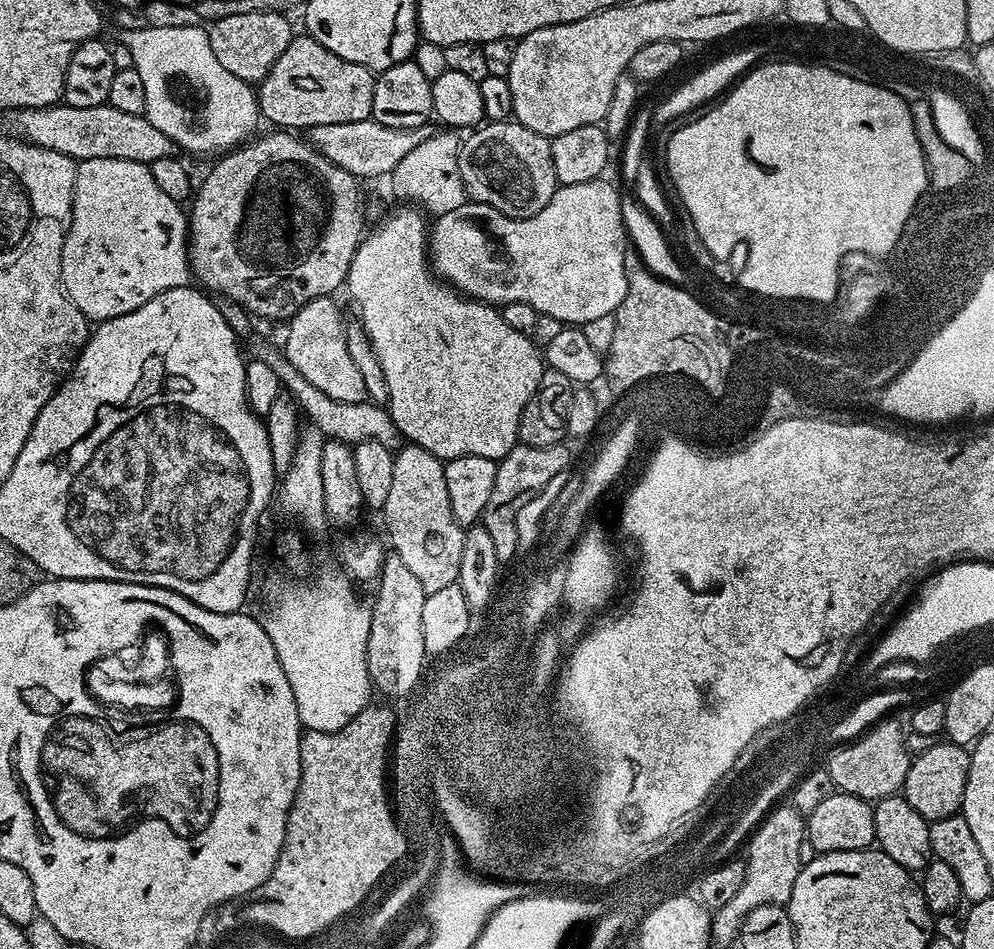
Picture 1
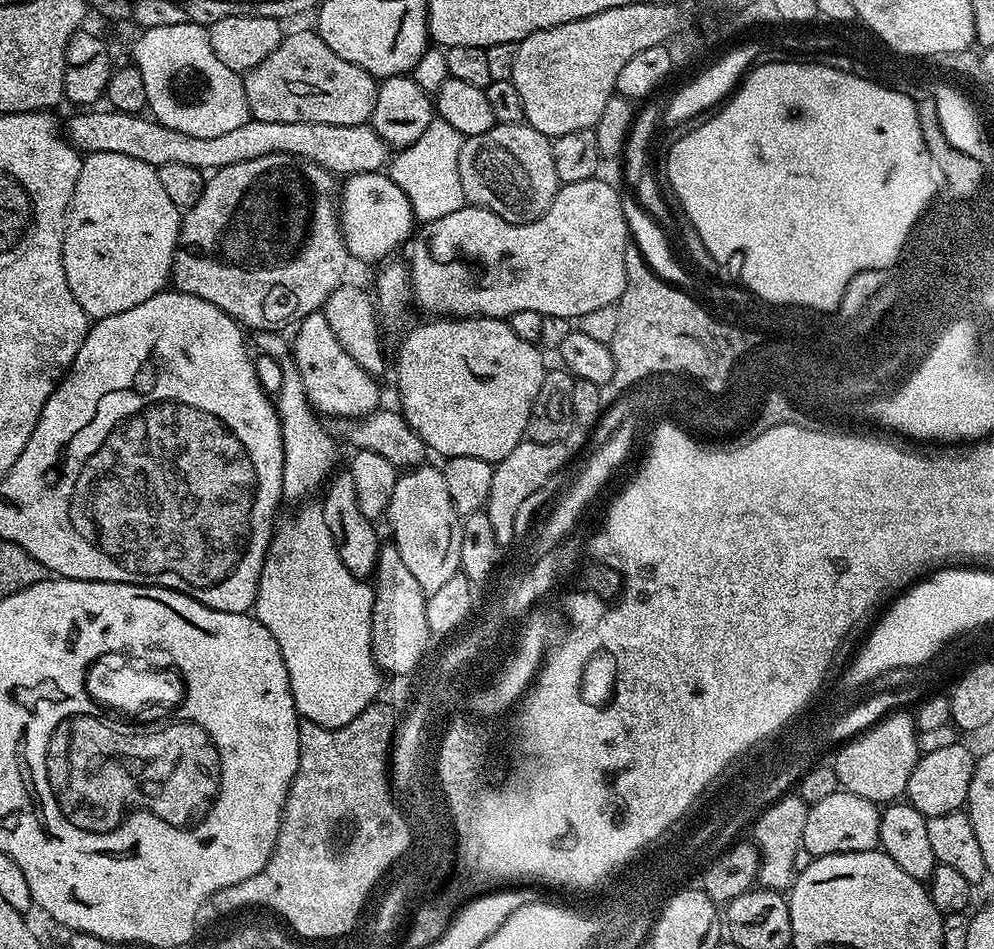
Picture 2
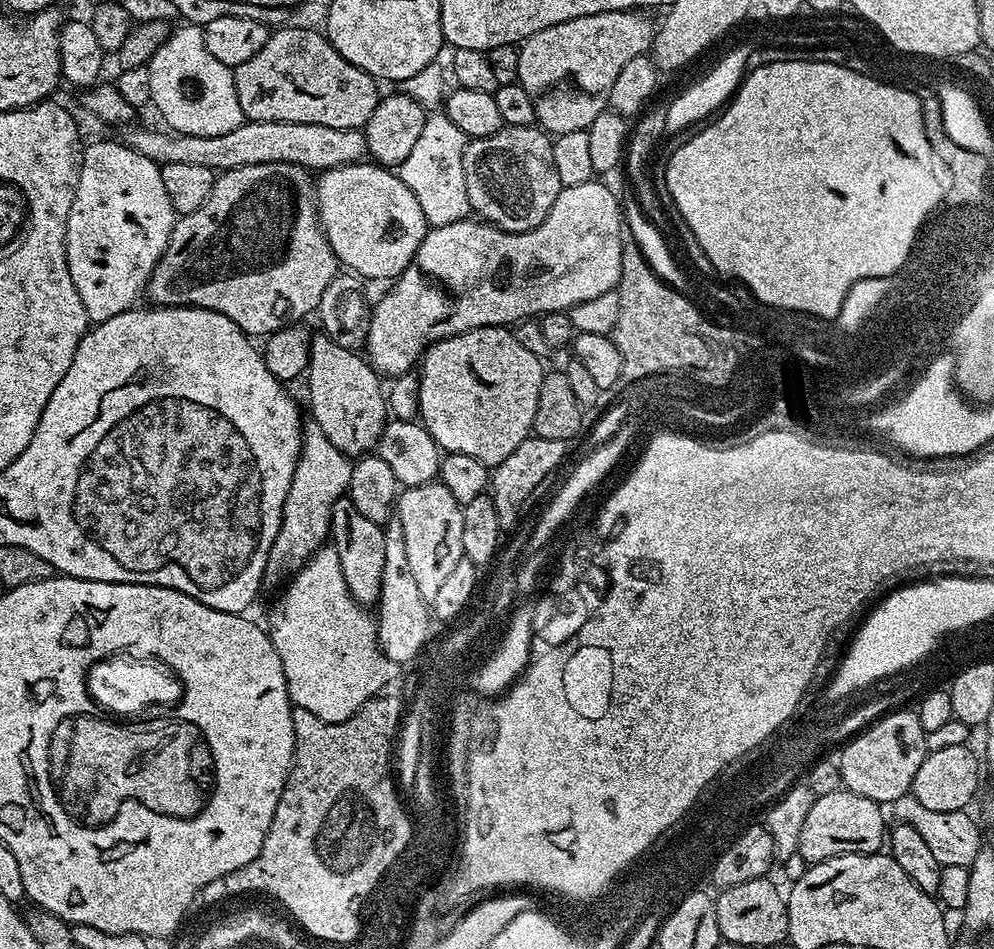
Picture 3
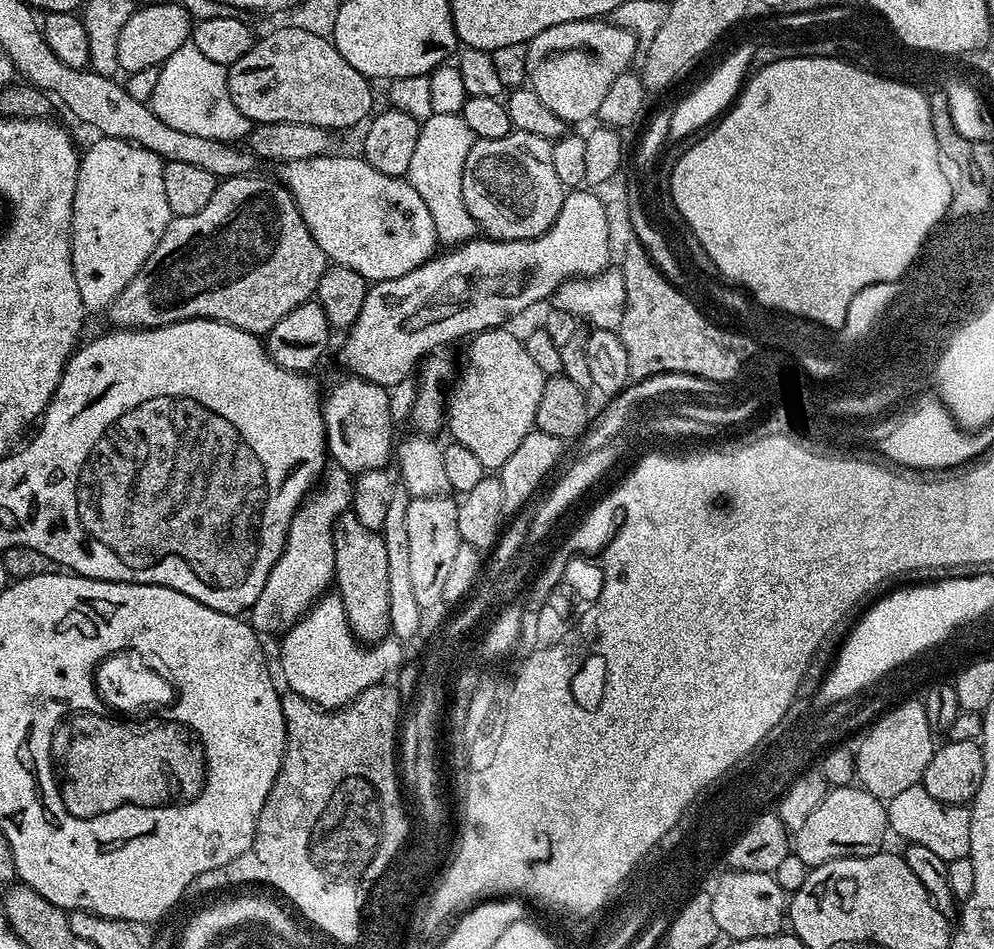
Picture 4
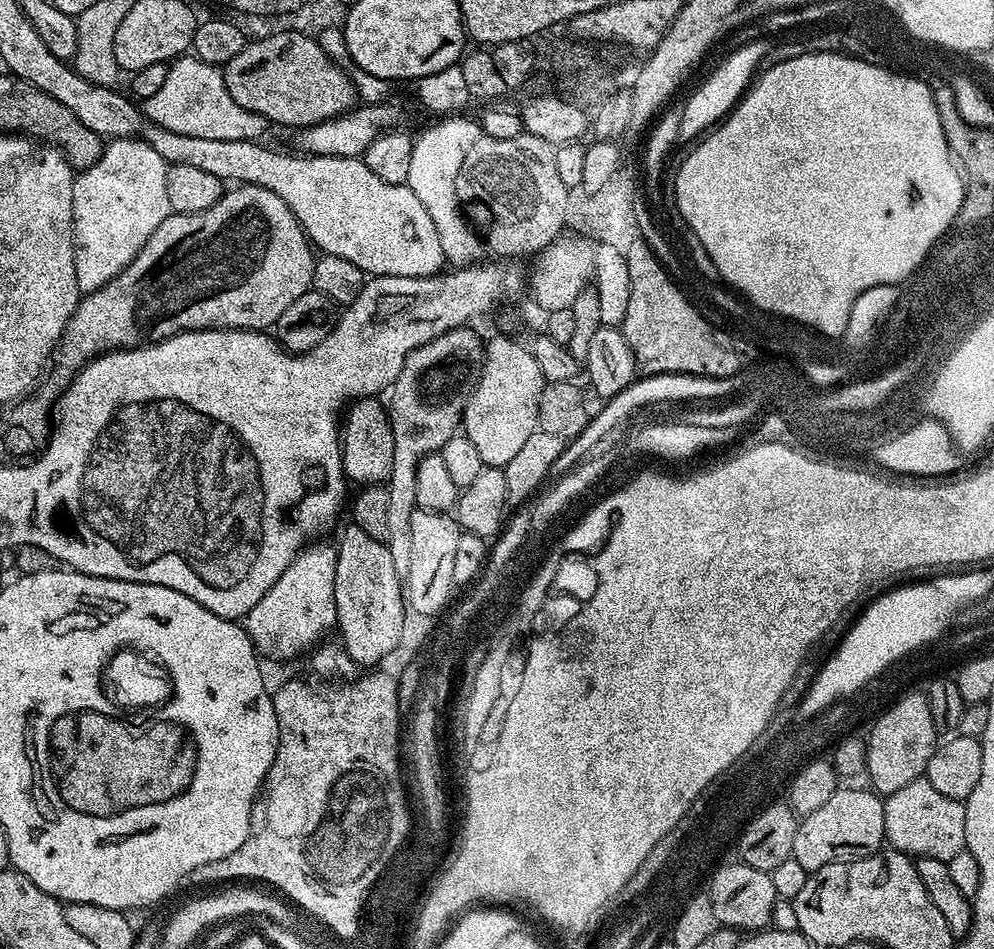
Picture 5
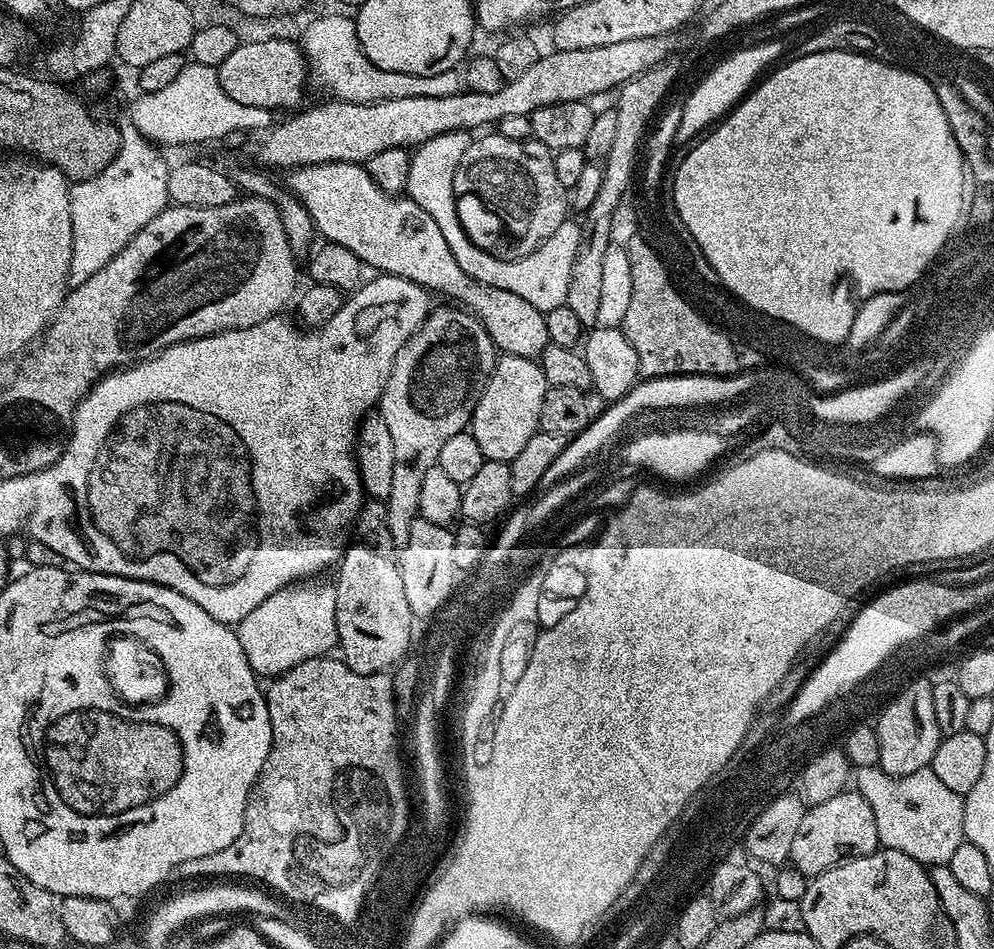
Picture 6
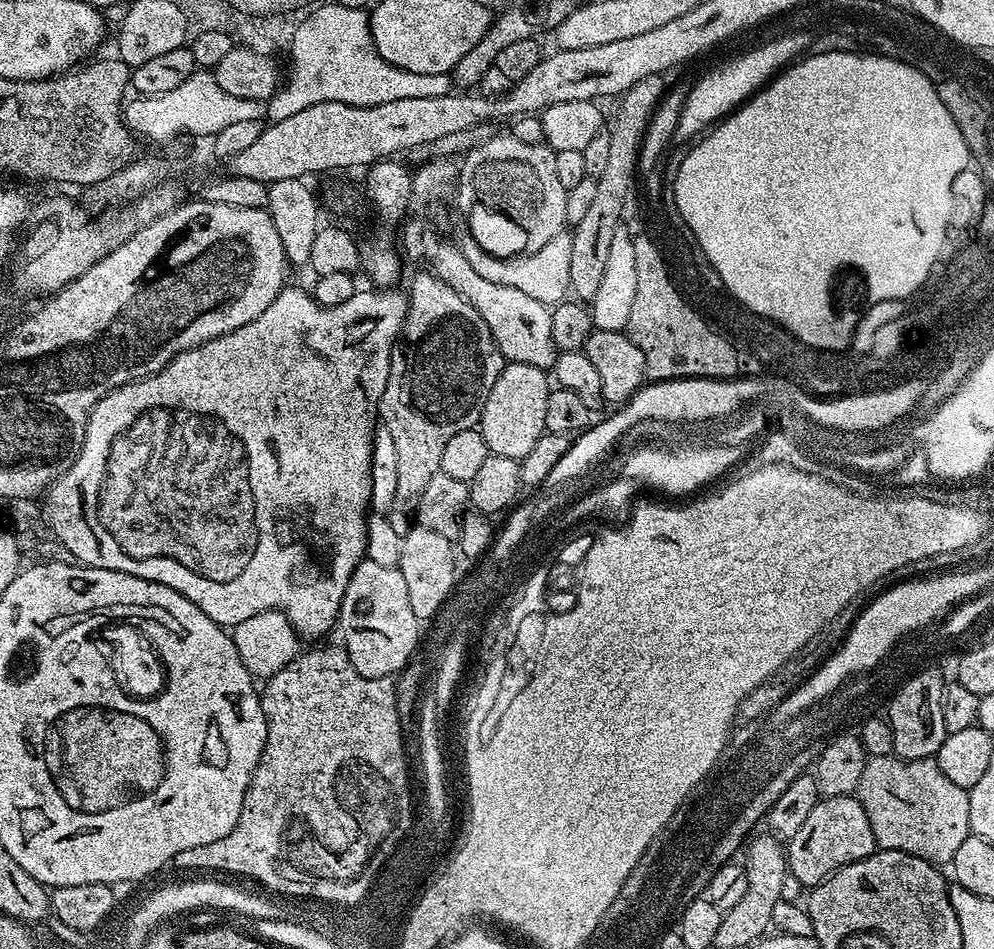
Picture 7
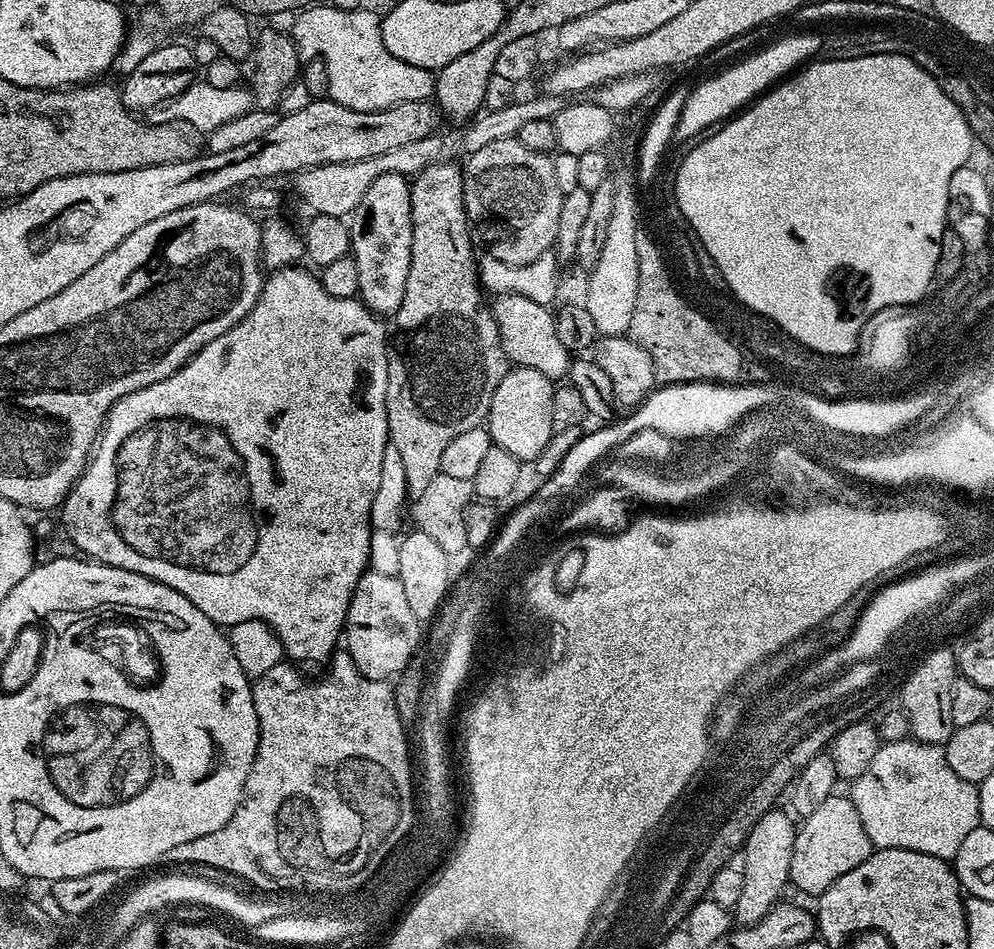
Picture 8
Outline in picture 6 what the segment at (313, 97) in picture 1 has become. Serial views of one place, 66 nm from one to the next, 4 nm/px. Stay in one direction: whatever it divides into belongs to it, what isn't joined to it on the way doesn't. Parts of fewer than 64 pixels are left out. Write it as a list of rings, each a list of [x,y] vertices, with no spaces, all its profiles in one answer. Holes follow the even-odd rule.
[[[295,39],[241,44],[234,54],[226,58],[218,69],[222,90],[242,102],[242,106],[258,106],[269,110],[276,108],[295,109],[304,96],[304,83],[309,83],[309,64],[301,45]]]

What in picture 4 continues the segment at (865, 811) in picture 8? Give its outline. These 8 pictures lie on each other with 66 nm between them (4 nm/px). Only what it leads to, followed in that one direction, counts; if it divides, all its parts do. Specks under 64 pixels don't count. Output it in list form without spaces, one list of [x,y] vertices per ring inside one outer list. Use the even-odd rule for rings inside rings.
[[[923,783],[902,790],[892,800],[887,801],[888,827],[891,835],[901,836],[908,844],[926,846],[933,854],[943,860],[962,860],[970,850],[971,811],[962,804],[943,804],[938,798],[926,794]]]

